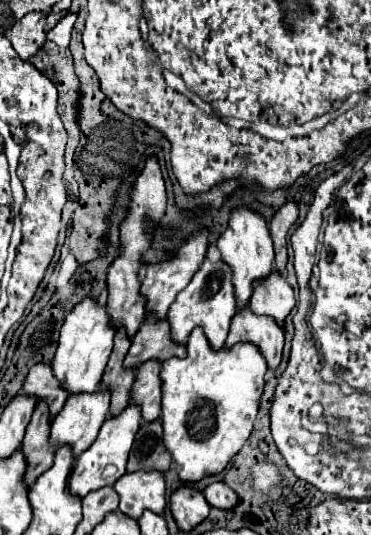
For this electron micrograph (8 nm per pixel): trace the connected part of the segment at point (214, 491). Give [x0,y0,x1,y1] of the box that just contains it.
[204,483,238,509]

